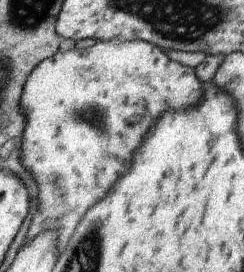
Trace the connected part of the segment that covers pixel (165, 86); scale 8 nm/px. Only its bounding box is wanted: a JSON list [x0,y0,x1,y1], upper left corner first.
[20,39,205,256]

